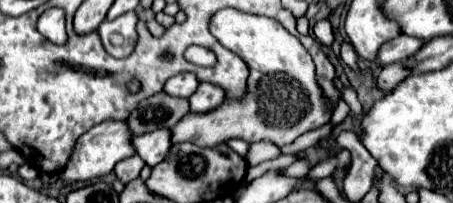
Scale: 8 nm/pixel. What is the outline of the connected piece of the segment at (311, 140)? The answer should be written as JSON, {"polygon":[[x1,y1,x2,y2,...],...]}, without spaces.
{"polygon":[[327,123,326,125,323,125,322,127,316,130,309,131,304,135,298,137,298,139,296,139,294,143,280,148,280,150,282,151,281,154,282,155,295,154,300,151,304,151,309,147,316,146,320,139,330,135,332,129,333,129,332,123]]}

